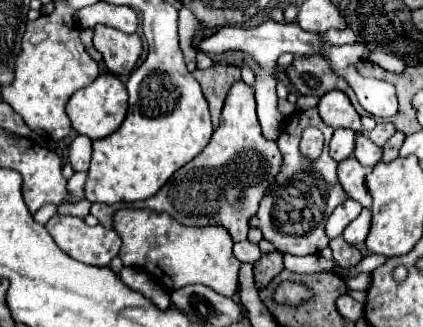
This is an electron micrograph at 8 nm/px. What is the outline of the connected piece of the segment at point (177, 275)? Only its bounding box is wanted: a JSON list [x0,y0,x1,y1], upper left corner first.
[113,207,241,297]

